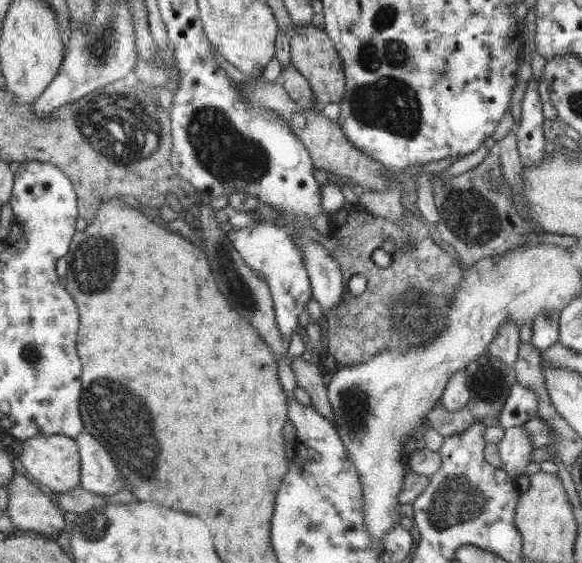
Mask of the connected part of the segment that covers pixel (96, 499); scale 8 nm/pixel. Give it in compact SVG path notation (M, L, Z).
M80 486L68 492L48 491L54 498L55 504L62 510L70 514L84 514L95 508L102 508L107 505L107 500L102 495L88 492Z

